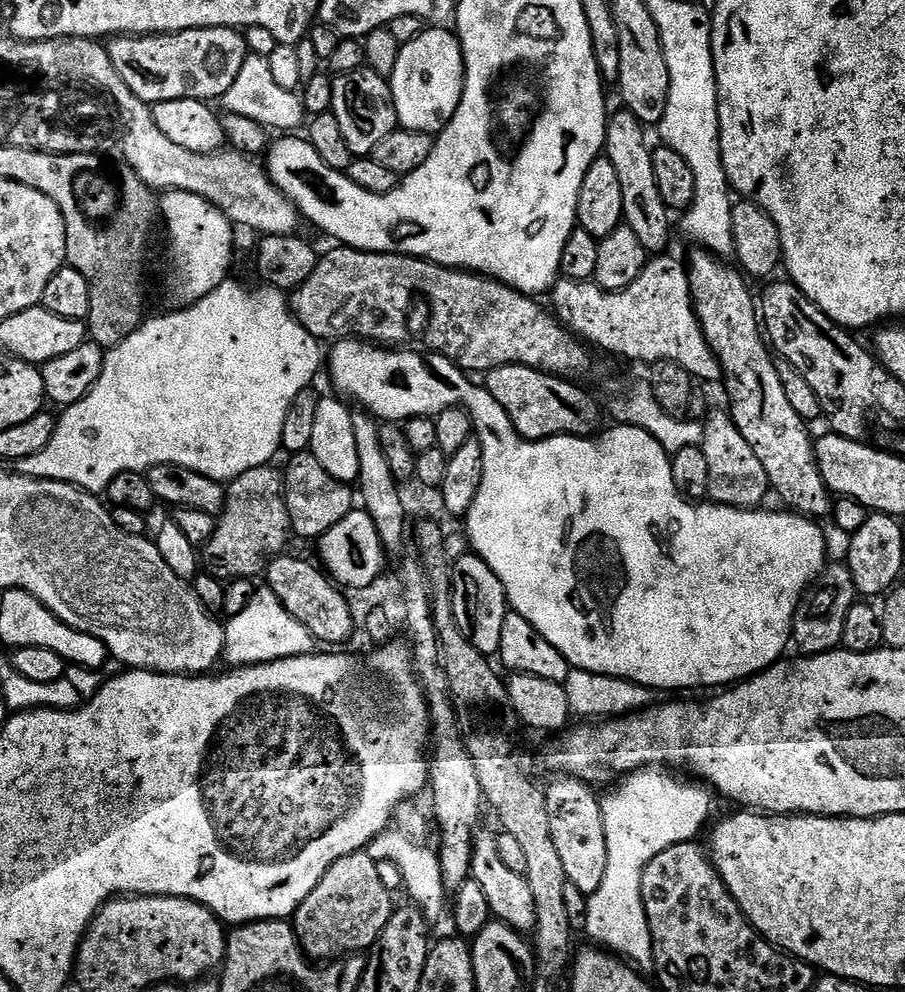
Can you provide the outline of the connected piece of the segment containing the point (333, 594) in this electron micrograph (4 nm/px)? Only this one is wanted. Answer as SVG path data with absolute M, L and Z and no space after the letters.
M281 554L268 565L266 587L277 595L278 601L282 602L282 606L294 619L302 622L302 626L306 626L306 630L310 630L313 641L320 643L321 640L324 643L321 645L324 646L340 646L336 644L346 643L351 638L352 631L356 628L356 620L352 617L352 608L348 605L347 598L343 596L345 593L315 563L312 565L310 561L303 560L300 556L288 555Z

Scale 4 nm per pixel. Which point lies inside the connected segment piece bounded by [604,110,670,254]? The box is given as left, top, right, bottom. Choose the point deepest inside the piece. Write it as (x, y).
(645, 212)

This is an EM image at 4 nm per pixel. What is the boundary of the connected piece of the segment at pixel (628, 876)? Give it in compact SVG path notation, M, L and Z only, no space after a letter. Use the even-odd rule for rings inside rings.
M664 766L640 768L623 777L602 800L608 855L606 878L602 878L602 886L588 897L583 931L588 932L593 945L641 969L651 969L654 964L652 935L644 913L642 874L662 850L695 841L712 812L713 793L703 783L691 784L688 780L679 780L675 774Z

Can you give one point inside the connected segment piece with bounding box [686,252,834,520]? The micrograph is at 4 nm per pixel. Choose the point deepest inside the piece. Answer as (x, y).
(725, 307)

